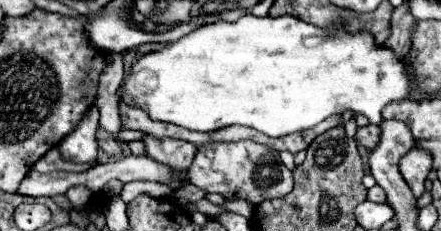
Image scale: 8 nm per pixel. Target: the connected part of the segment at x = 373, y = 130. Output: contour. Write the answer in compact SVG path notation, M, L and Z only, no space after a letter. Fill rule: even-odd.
M367 124L367 126L359 126L359 128L357 128L355 140L357 140L357 142L361 142L365 148L373 150L373 146L377 144L377 138L379 138L379 126Z

